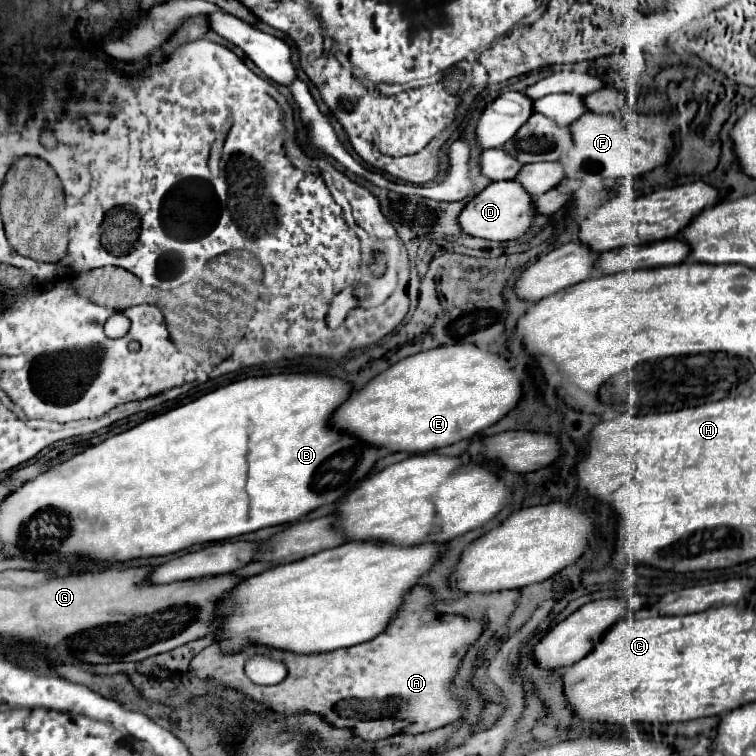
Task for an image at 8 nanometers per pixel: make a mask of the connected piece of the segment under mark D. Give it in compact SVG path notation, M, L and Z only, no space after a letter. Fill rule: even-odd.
M496 181L466 203L458 223L466 235L490 241L510 241L528 231L532 217L532 197L520 189L516 181Z

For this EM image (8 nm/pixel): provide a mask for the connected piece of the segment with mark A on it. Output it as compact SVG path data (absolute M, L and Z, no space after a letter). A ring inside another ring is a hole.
M414 587L408 591L404 603L398 609L398 615L372 641L358 643L358 645L346 647L346 649L336 649L336 651L322 653L322 655L292 655L288 651L270 649L268 655L276 661L282 661L288 671L286 679L278 685L262 687L262 685L254 685L246 677L244 663L252 657L252 653L250 653L252 647L246 647L244 651L240 651L236 655L224 655L224 653L220 653L218 643L212 643L210 647L200 651L192 659L188 671L200 679L212 679L212 681L222 683L228 689L236 689L236 691L244 693L248 699L268 705L268 709L272 709L274 713L280 713L280 715L318 713L332 727L346 727L346 729L352 729L354 735L364 741L378 741L378 739L386 739L386 737L392 737L398 733L418 735L418 733L432 731L432 729L444 727L444 725L460 719L462 705L450 693L450 683L460 665L460 659L464 657L468 647L480 637L482 629L484 629L482 621L470 621L460 615L432 613L428 591L424 591L422 587Z

